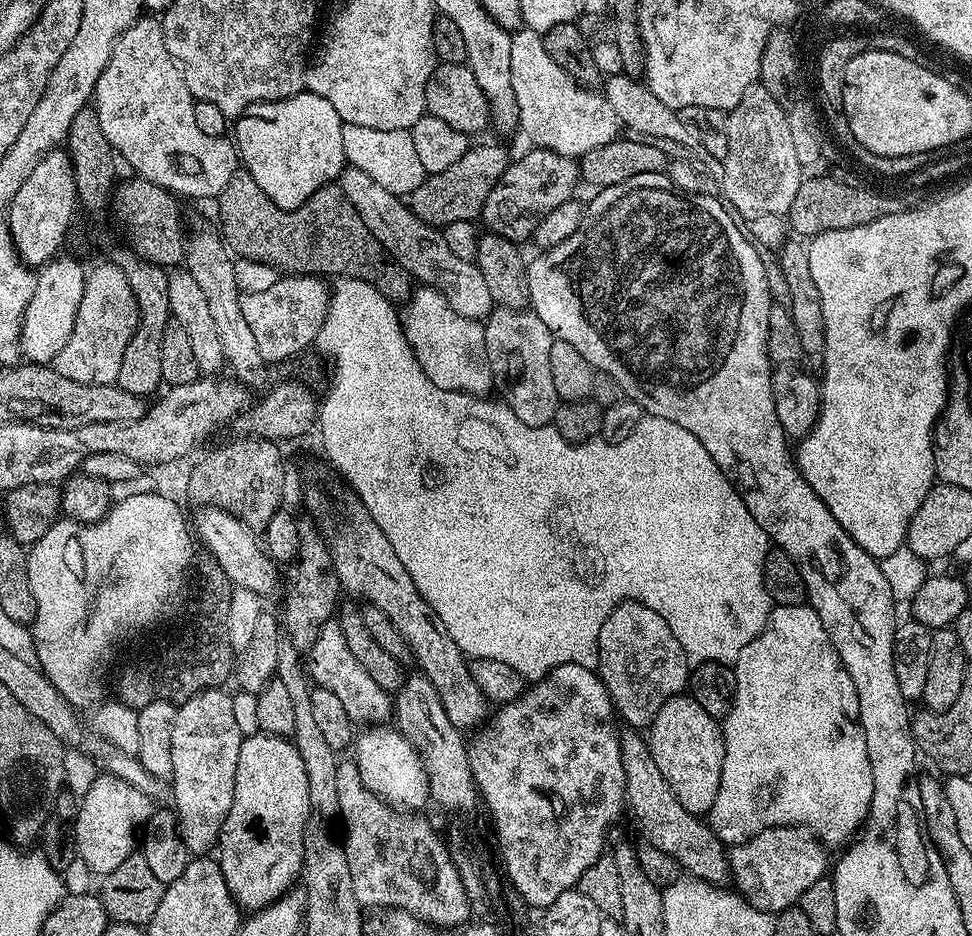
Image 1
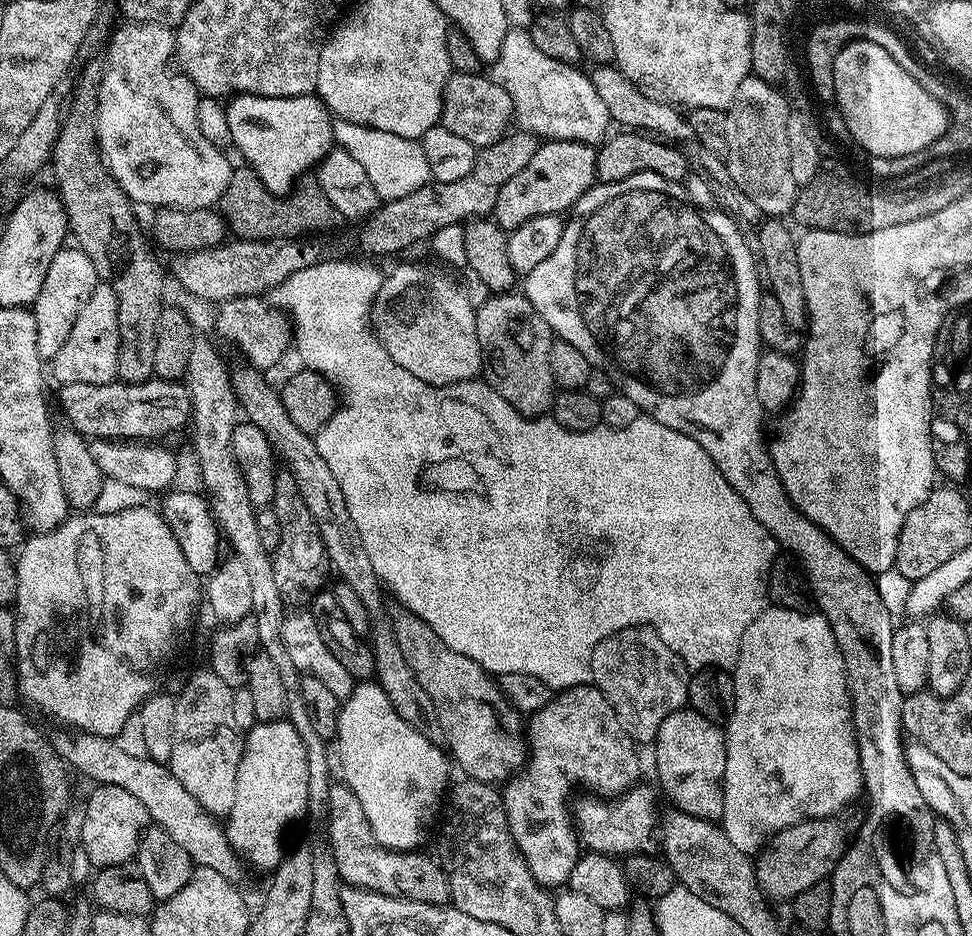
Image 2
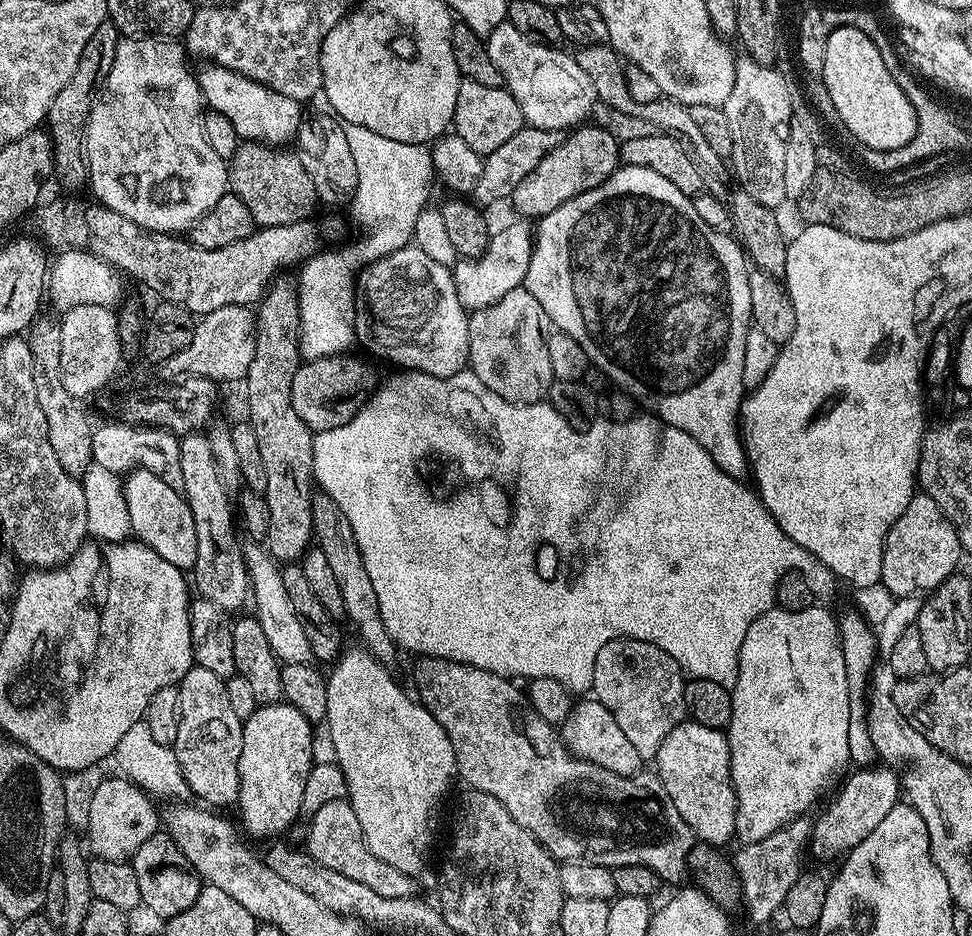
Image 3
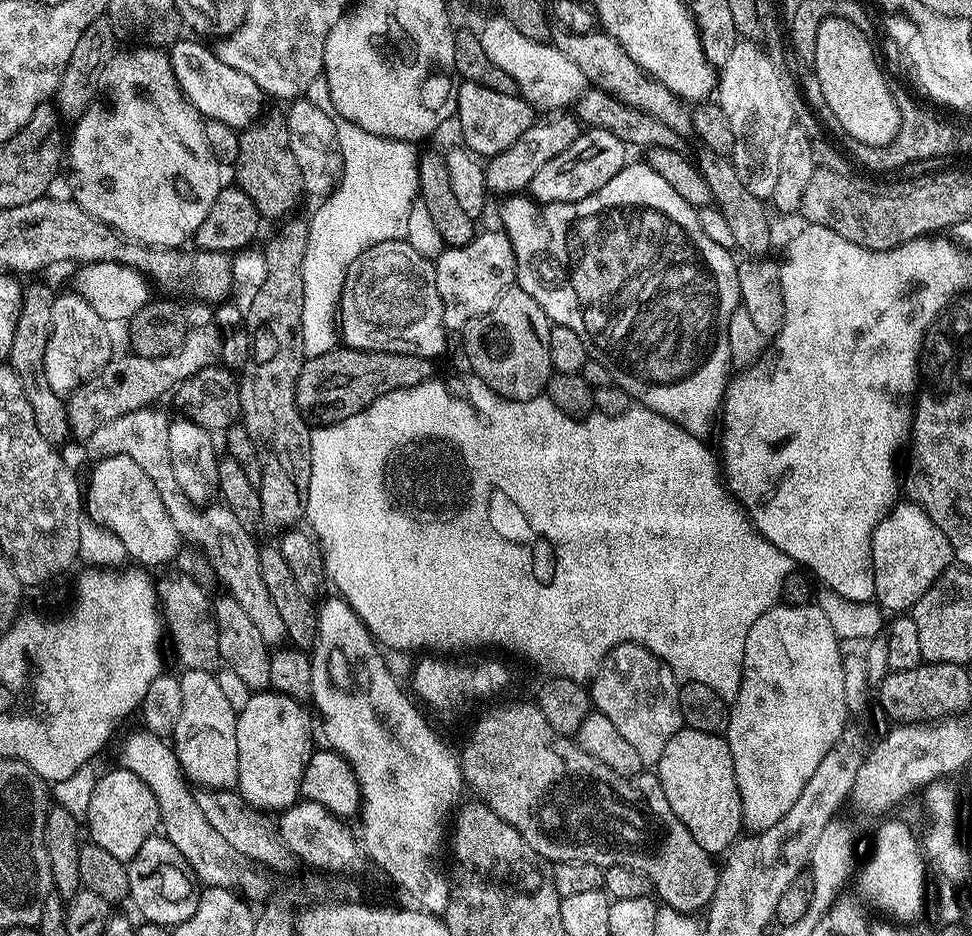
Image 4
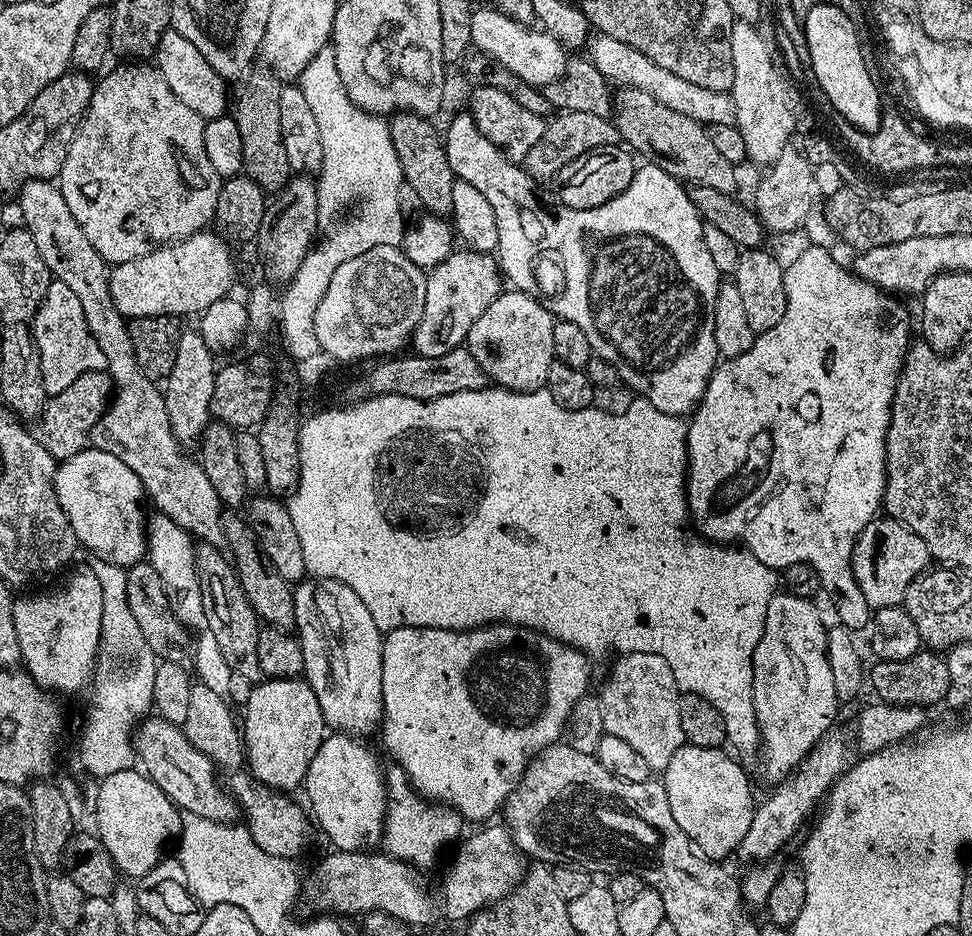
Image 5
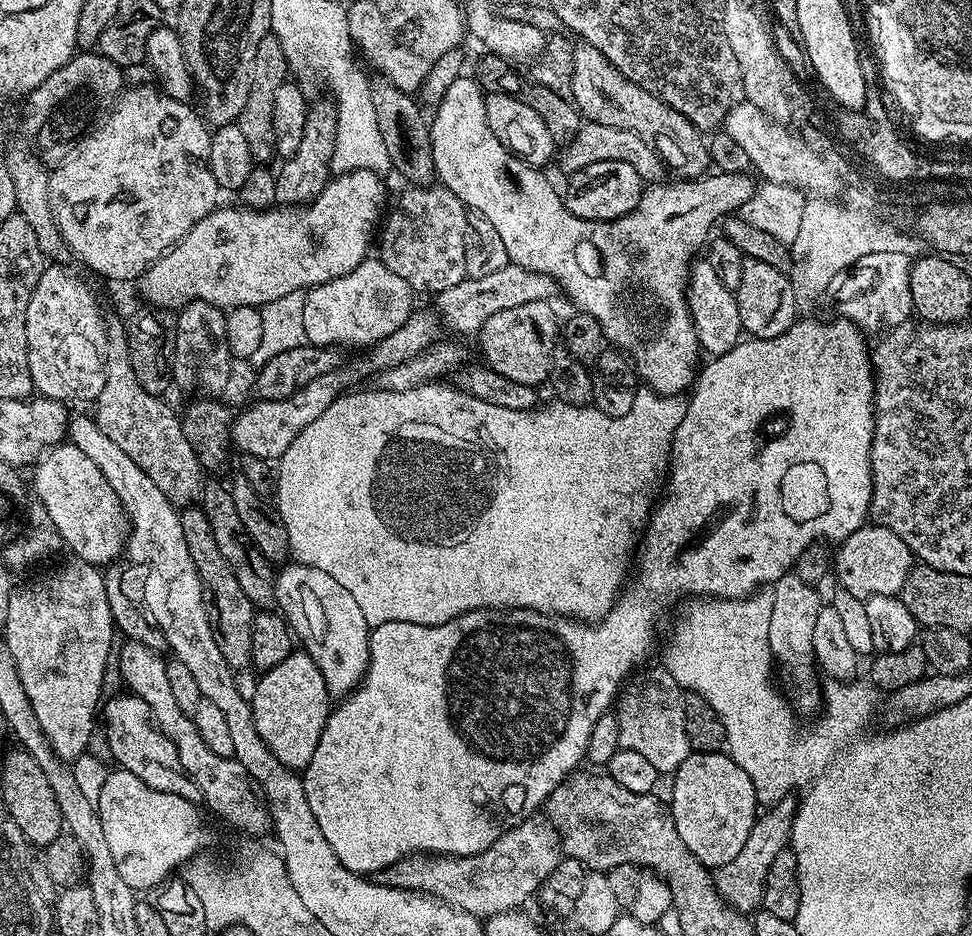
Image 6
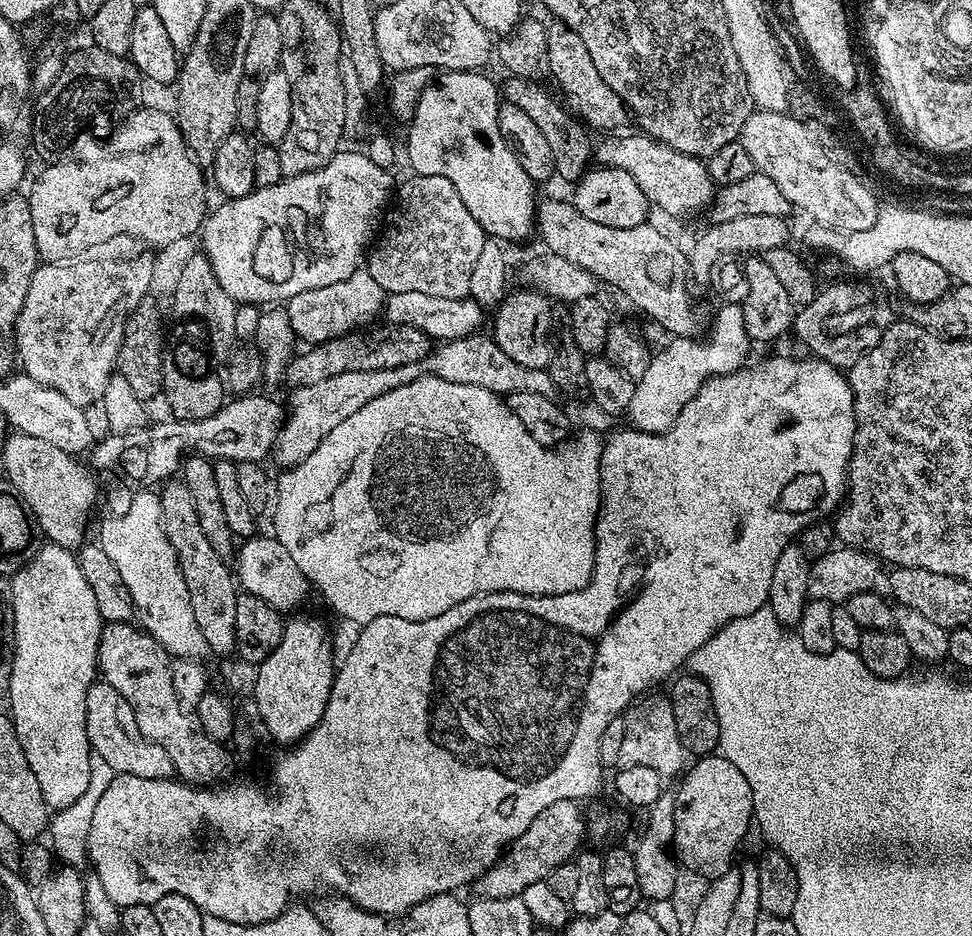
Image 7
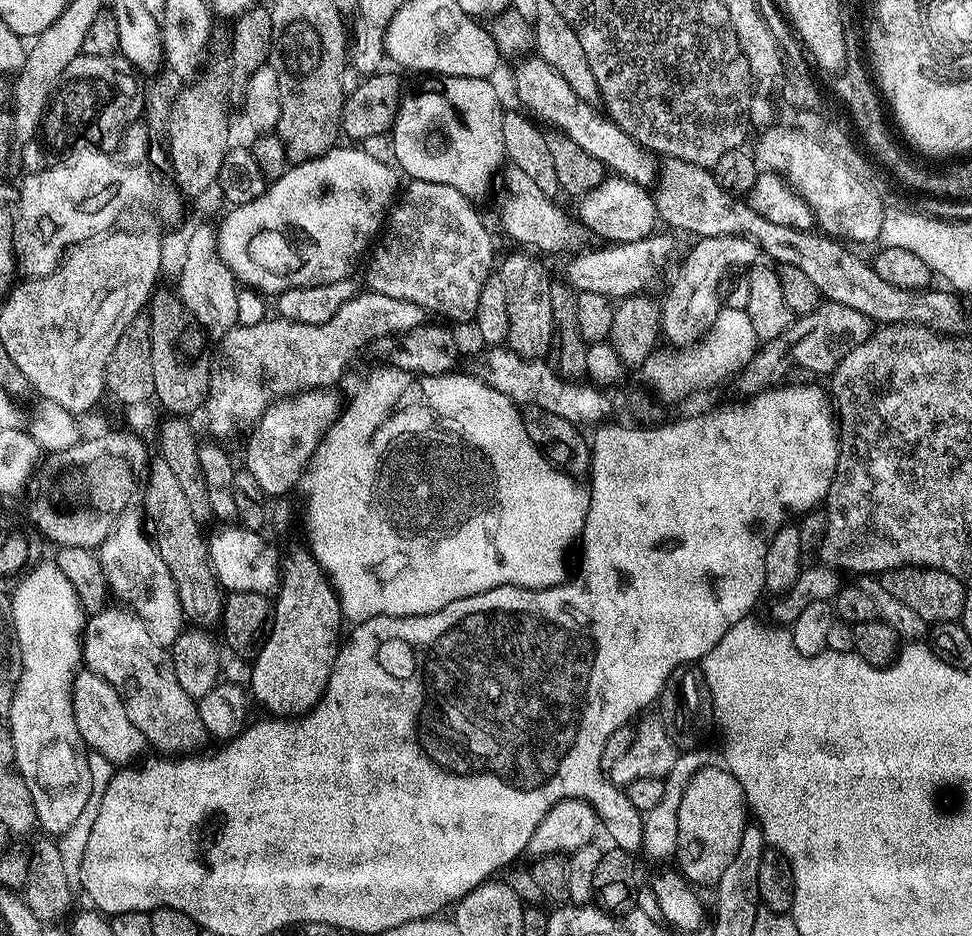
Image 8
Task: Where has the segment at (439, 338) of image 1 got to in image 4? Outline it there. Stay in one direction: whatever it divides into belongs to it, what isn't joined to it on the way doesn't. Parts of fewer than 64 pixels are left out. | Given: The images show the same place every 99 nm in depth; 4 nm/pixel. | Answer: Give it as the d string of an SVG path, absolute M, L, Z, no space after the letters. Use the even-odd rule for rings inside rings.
M405 239L387 240L370 246L346 270L338 305L338 336L347 347L367 352L414 354L435 361L448 344L449 333L443 322L442 298L435 284L435 263L414 250Z

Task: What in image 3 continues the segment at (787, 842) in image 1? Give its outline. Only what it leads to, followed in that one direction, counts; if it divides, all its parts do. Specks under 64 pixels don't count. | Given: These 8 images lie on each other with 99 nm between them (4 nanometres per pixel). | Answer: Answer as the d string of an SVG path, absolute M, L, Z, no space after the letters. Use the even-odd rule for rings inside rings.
M864 766L856 770L841 786L832 805L811 825L811 855L813 852L820 860L843 857L851 848L858 846L858 842L862 842L862 838L866 838L870 830L874 830L874 826L886 818L886 814L890 814L902 796L901 777L891 771L895 772L888 766Z

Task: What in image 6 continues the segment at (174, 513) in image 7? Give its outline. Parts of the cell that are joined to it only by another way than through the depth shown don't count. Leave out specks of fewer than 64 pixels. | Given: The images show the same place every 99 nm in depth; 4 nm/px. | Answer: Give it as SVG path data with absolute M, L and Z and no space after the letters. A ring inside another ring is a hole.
M188 506L180 512L182 538L186 538L186 546L190 550L190 558L194 558L194 566L198 570L198 578L204 587L204 603L208 606L209 616L214 618L214 642L218 642L218 650L222 658L234 670L244 670L252 663L250 658L250 630L254 606L246 594L242 594L242 586L238 586L238 578L234 578L234 570L230 570L230 562L222 558L222 550L214 542L214 534L210 534L210 522L206 522L206 514L199 506Z

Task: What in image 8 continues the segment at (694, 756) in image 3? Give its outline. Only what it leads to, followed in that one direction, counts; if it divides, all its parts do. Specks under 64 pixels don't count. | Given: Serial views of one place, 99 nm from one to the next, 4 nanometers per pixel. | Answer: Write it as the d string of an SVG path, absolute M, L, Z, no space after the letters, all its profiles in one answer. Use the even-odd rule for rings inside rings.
M705 766L690 778L690 786L686 786L686 794L682 794L682 806L678 806L678 846L674 857L678 871L689 884L714 886L726 874L726 866L734 862L734 854L738 854L738 842L742 842L744 828L750 823L750 809L744 799L744 791L738 778L727 767L712 768Z

